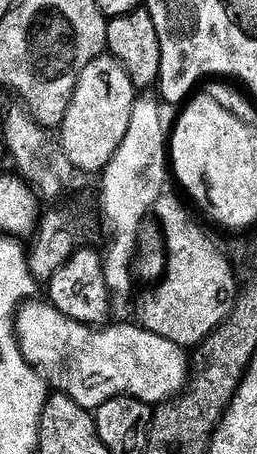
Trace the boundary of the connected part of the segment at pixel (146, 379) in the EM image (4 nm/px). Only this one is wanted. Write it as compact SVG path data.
M37 300L27 301L17 313L17 337L23 356L35 367L35 369L39 371L39 373L46 379L49 385L57 391L57 393L66 394L86 411L93 412L98 410L100 408L100 404L104 404L113 398L135 398L141 402L161 404L163 402L169 402L172 398L177 398L178 395L186 389L192 377L192 362L188 357L187 351L183 349L183 347L172 344L172 340L164 340L164 336L156 336L152 332L148 332L140 324L135 324L130 320L123 321L121 324L116 324L120 326L114 326L115 324L107 325L105 328L86 326L82 322L77 322L68 316L64 316L64 312L60 312L49 301L36 301Z

